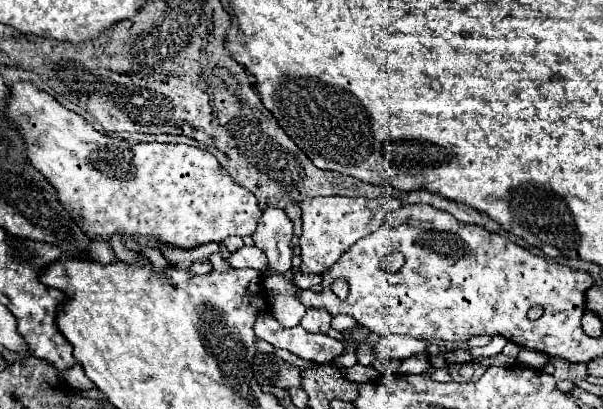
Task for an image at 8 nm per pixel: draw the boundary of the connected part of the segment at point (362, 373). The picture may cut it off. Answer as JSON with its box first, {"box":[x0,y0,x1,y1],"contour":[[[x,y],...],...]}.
{"box":[341,363,379,384],"contour":[[[356,363],[350,368],[341,368],[341,373],[347,380],[357,382],[358,384],[366,383],[375,380],[379,376],[379,372],[371,366],[363,366]]]}

